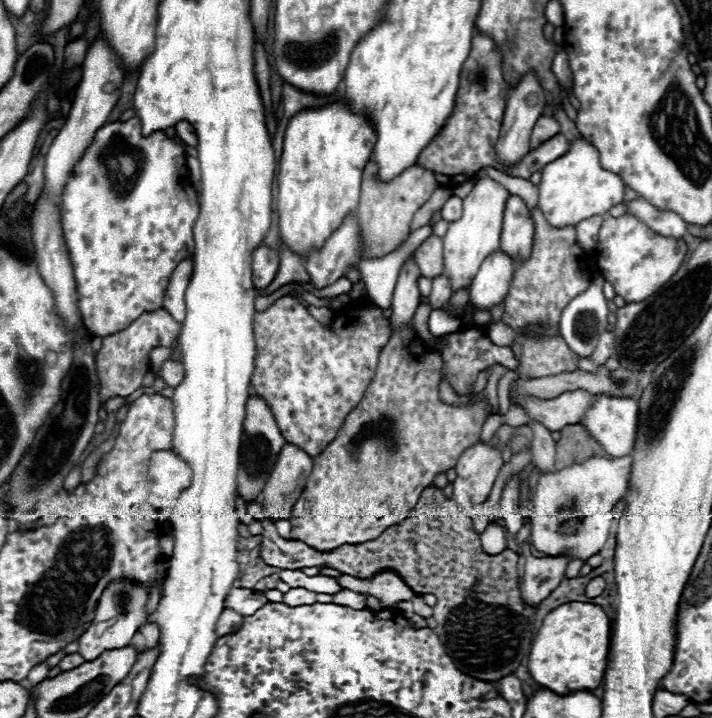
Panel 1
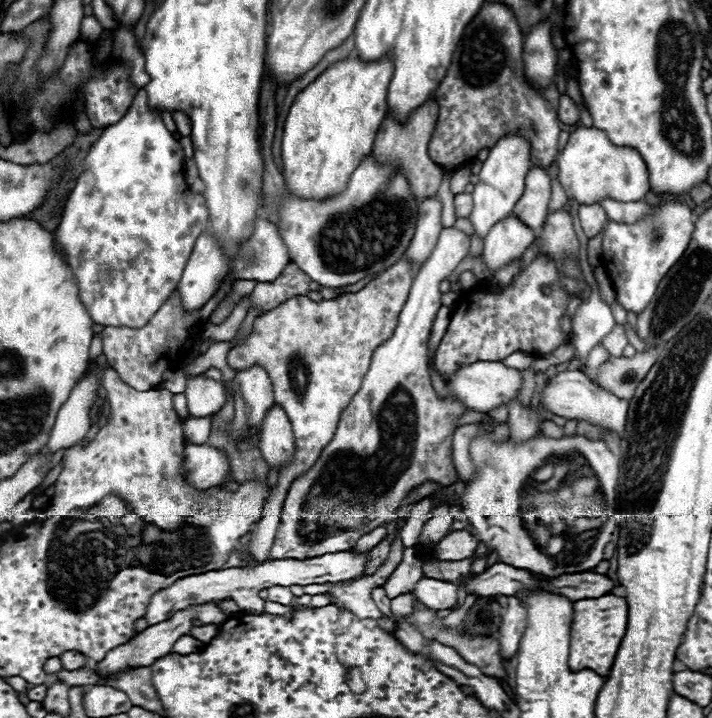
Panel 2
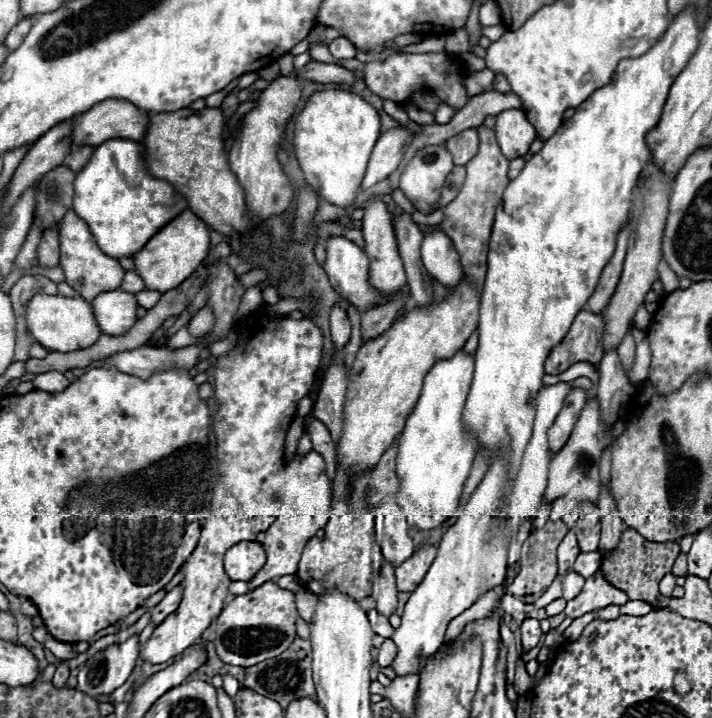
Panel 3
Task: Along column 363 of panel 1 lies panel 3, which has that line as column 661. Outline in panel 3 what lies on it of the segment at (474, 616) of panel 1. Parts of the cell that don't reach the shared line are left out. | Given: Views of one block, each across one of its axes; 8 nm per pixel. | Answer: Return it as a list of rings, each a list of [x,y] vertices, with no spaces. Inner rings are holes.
[[[626,530],[622,534],[616,552],[612,552],[612,556],[606,556],[600,568],[604,570],[606,580],[612,586],[624,590],[630,596],[630,600],[644,600],[648,604],[654,604],[658,598],[658,582],[672,572],[678,554],[680,554],[680,546],[676,542],[668,542],[668,544],[648,542],[636,530]]]

